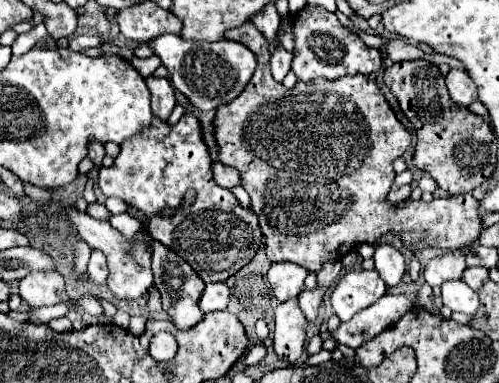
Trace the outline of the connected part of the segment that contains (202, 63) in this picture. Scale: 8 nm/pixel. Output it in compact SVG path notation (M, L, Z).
M161 35L149 41L147 45L151 47L153 55L161 59L161 65L167 67L167 77L173 89L183 93L199 111L213 111L219 105L231 103L245 89L257 67L255 53L245 45L229 39L209 43L185 41L179 35Z

